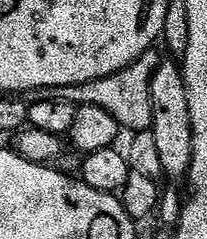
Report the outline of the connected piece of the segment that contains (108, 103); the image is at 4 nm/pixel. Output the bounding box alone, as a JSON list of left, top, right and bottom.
[24,50,160,133]

